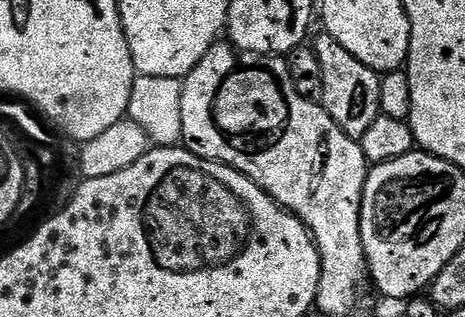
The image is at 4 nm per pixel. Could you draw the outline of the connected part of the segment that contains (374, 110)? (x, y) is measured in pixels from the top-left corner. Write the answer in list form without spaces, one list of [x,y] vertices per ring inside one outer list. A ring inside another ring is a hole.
[[[320,35],[314,42],[314,48],[318,55],[318,67],[322,67],[322,104],[324,110],[332,116],[334,123],[348,137],[359,139],[370,131],[370,127],[381,116],[380,112],[380,78],[381,74],[375,69],[366,67],[338,39],[327,35]]]

